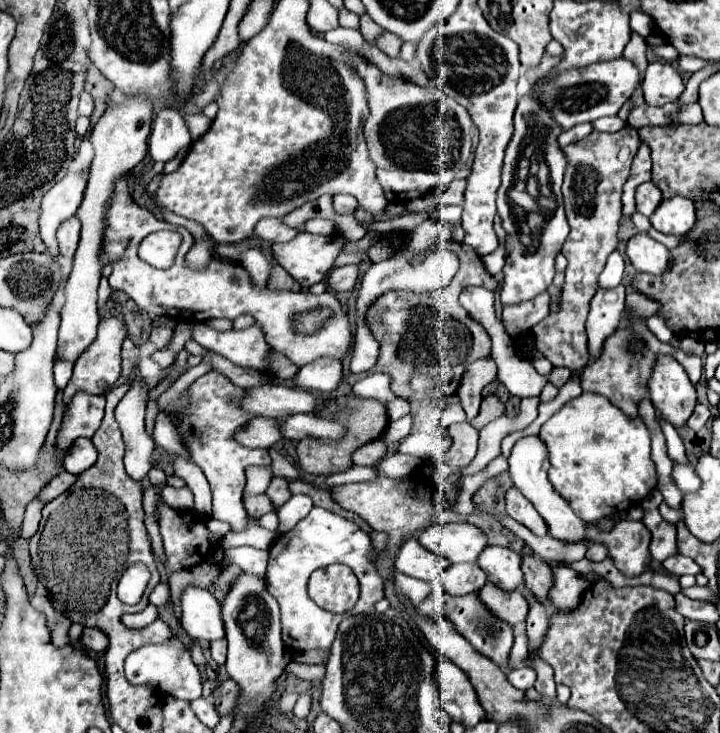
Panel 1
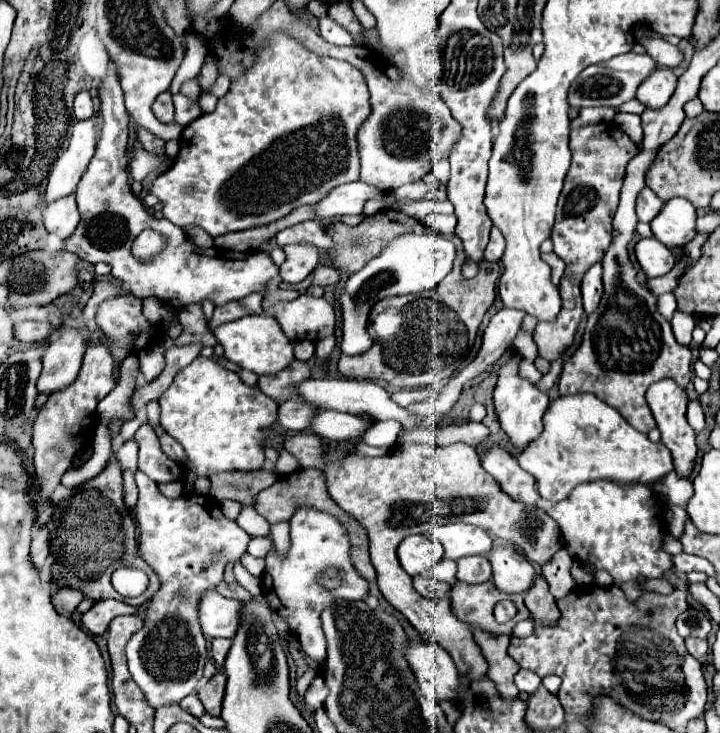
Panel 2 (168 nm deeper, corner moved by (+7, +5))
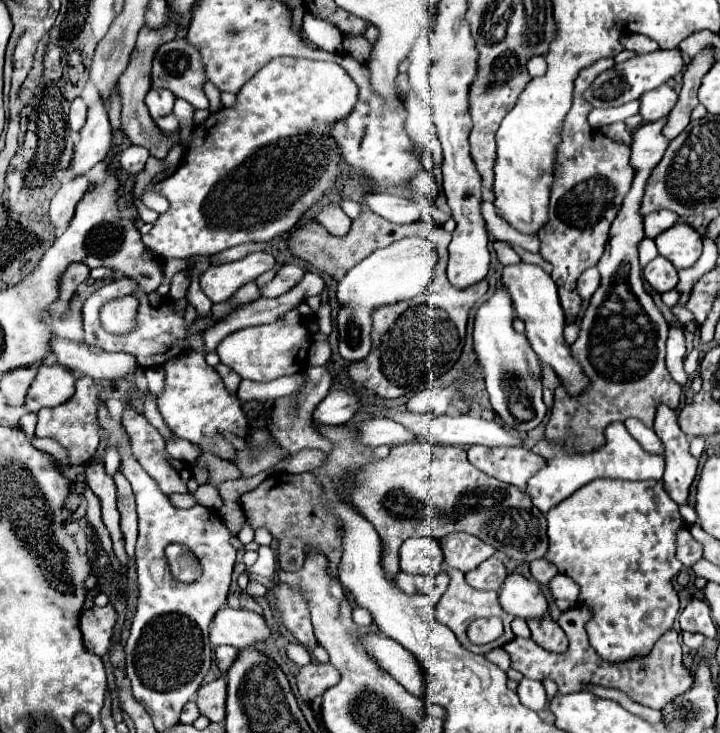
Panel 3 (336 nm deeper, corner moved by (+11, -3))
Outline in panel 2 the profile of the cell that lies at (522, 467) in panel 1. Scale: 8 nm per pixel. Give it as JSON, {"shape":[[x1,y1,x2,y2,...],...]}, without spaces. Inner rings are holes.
{"shape":[[514,359,504,361,504,365,500,367,500,377,494,387,494,405,496,405,500,425,506,431,508,441,516,449,522,451,524,445,528,445,528,441,534,441,542,433,542,429,544,429,542,415,548,407,548,395,540,393,530,381,518,377,518,361,514,361]]}

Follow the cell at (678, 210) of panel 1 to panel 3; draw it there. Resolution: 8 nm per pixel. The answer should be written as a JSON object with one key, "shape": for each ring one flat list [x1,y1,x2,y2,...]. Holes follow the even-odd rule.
{"shape":[[676,223,656,239,656,247,676,269,692,267,702,253,702,237,686,223]]}

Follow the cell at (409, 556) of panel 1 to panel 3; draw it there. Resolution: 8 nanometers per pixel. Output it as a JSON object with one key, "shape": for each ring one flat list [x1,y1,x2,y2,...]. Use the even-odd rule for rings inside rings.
{"shape":[[412,537,406,539,400,549,400,569,406,573,418,573,432,579,440,573,444,555,438,539,434,537]]}

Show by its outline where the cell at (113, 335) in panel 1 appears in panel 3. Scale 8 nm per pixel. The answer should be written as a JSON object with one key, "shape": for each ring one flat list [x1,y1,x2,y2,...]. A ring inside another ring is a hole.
{"shape":[[90,377,78,379,76,381,76,393,64,405,58,405,54,409,38,411,36,437,52,437,62,447,66,447,68,453,70,453,66,463,70,463,70,465,88,463,96,455,98,439,100,439,100,435,98,435,98,417,96,417,98,401,100,401,100,393,94,385,94,381]]}

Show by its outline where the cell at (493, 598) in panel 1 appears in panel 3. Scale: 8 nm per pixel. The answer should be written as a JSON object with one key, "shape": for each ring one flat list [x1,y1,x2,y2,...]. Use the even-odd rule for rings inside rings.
{"shape":[[446,569,446,573,450,575,450,585,448,585,448,591,442,595,440,603,436,605,436,611,434,611,436,621,440,621,442,625,448,625,448,627,456,633,458,641,460,641,466,649,470,649,472,653,488,653,490,649,496,649,498,645,506,645,508,641,512,641,512,639,514,639,514,633,512,633,512,629,510,629,510,623,512,623,514,617,508,615,508,613,504,613,504,609,500,609,498,593,496,593,496,591,472,589,472,587,466,583,464,573,460,573,460,571,456,571,456,569],[490,615,498,615,498,617,504,621,504,635,502,635,500,639,496,639,494,643,488,643,488,645,472,645,472,643,468,641,468,637,466,637,466,627,470,625,470,621,474,621,474,619,478,619,478,617,490,617]]}

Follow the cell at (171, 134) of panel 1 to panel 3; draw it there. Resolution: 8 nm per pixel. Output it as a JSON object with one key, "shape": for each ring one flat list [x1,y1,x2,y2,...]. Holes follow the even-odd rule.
{"shape":[[152,87,146,95,146,105,150,109,152,119,164,117,168,113,172,113,172,105,174,105,174,93,168,93,168,89,156,89]]}

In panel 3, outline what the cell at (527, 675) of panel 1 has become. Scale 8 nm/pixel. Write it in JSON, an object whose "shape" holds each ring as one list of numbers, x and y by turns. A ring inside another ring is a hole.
{"shape":[[522,679,520,685,518,685,518,697,522,701,524,707,532,709,532,711,542,711,546,709,546,691,542,687,540,681,534,681,534,679]]}

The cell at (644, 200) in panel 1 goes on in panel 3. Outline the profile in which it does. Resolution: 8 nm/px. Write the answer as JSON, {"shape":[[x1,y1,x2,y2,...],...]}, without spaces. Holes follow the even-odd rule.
{"shape":[[668,209,664,211,654,211,650,213,648,217,644,217,644,231,646,231,646,237,658,237,660,233,668,231,672,225,676,225,680,221,680,217]]}

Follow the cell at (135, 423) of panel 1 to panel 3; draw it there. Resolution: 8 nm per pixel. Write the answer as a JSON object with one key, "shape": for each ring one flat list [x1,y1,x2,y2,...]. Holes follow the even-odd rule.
{"shape":[[118,471,114,475,116,487,118,487,118,511,120,511,120,527,124,535,124,545,128,557,134,557,134,545,138,537,138,519,136,519,136,503,134,503,134,493,130,489,128,479]]}

